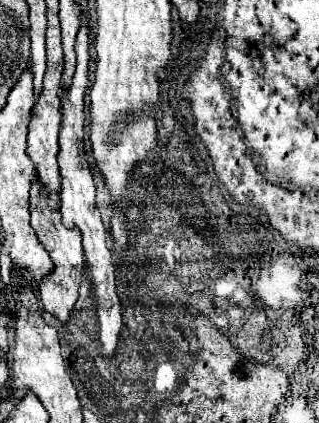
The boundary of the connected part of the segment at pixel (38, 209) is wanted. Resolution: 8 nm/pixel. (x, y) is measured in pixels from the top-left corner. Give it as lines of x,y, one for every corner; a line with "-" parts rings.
35,182
31,186
31,228
35,230
39,242
49,252
49,256
51,256
51,260
55,264
53,274
39,284
39,298
43,302
45,312
55,316
59,322
67,324
71,320
73,306
75,306
75,302
79,298
77,292
79,292
79,284
81,284
81,278
83,278
83,270
85,270
81,232
63,228
61,216
59,216
59,202
57,202
57,198
55,196
41,198
39,196
39,188
41,188
39,182

